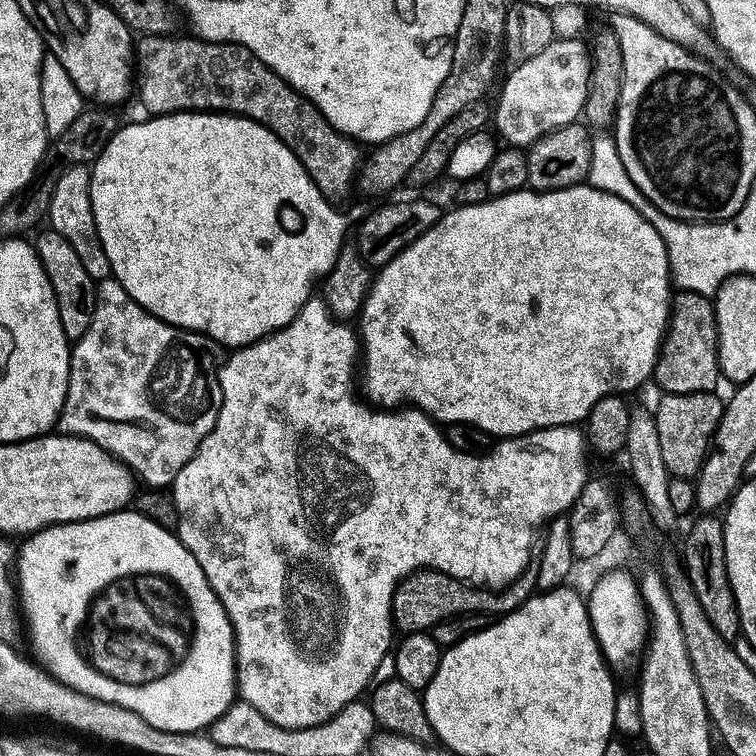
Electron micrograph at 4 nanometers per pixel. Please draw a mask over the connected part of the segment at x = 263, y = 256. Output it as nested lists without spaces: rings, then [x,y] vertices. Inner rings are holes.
[[[180,112],[176,116],[157,116],[155,118],[145,119],[145,124],[132,124],[129,128],[121,127],[119,131],[113,135],[108,144],[104,148],[104,152],[100,159],[95,161],[94,167],[91,169],[92,174],[92,205],[94,206],[94,222],[98,226],[98,238],[102,238],[102,250],[106,250],[106,258],[110,258],[110,266],[115,280],[122,286],[122,290],[126,290],[126,294],[130,294],[130,298],[134,298],[134,302],[138,302],[138,306],[142,306],[154,318],[158,318],[162,322],[166,322],[175,328],[185,328],[187,332],[201,332],[203,336],[207,336],[209,340],[216,341],[217,345],[228,347],[228,350],[239,350],[248,348],[251,344],[257,344],[260,340],[265,340],[267,336],[280,332],[286,326],[290,326],[290,322],[296,320],[296,316],[302,309],[308,305],[309,300],[313,299],[312,283],[319,278],[327,278],[335,268],[335,264],[339,260],[339,254],[343,251],[348,239],[348,224],[344,221],[344,216],[340,212],[335,212],[333,201],[327,200],[320,193],[318,186],[310,178],[310,174],[302,166],[302,162],[298,162],[298,158],[291,150],[283,144],[270,130],[266,130],[261,124],[255,124],[252,120],[243,120],[240,116],[225,116],[223,114],[213,114],[210,112]],[[293,204],[296,212],[300,215],[300,229],[297,232],[291,232],[290,229],[284,228],[284,224],[280,221],[280,215],[283,214],[284,208],[288,208]]]

